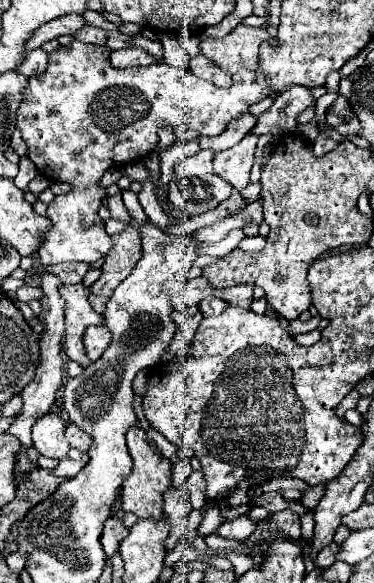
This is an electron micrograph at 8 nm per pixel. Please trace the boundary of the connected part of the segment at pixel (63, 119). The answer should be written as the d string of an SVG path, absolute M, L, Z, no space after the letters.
M73 40L67 46L59 46L49 54L47 70L39 76L29 78L27 92L23 92L23 104L19 104L17 126L23 128L23 140L29 148L27 156L33 160L33 164L43 176L69 182L73 186L71 192L63 196L63 200L61 196L57 196L47 206L47 218L53 222L53 228L45 234L43 244L37 252L43 266L61 262L91 264L111 250L111 236L105 232L103 220L97 214L101 200L105 198L105 192L99 190L99 180L109 168L117 164L129 164L145 158L159 142L159 128L184 124L199 134L217 136L233 118L239 118L241 114L249 112L251 104L269 94L267 80L249 68L241 68L231 88L223 90L207 80L197 78L191 70L179 70L167 64L115 68L111 66L109 56L111 50L107 46L83 44L79 40Z

